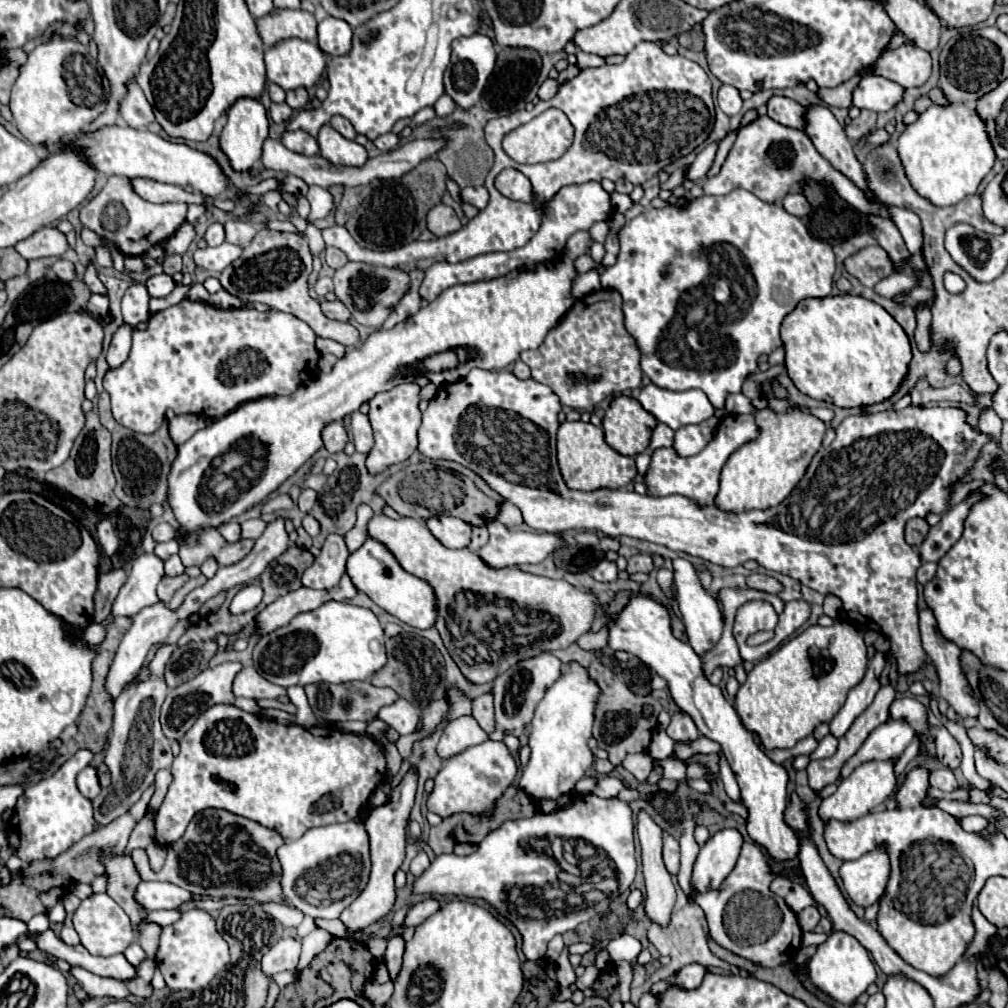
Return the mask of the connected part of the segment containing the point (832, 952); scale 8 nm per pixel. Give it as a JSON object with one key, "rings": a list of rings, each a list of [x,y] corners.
{"rings":[[[833,933],[823,945],[817,947],[817,953],[811,957],[809,963],[809,979],[811,983],[825,991],[829,997],[833,997],[839,1003],[855,1003],[861,993],[867,991],[871,983],[875,983],[875,963],[869,957],[869,951],[851,935],[847,933]]]}

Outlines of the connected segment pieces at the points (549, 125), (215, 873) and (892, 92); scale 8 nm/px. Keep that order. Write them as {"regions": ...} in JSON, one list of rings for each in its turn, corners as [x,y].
{"regions":[[[[547,109],[529,123],[521,125],[519,129],[507,133],[507,137],[503,139],[503,149],[517,163],[543,163],[561,157],[571,145],[571,139],[573,139],[573,127],[565,117],[565,113],[559,109]]],[[[205,809],[193,817],[185,835],[169,845],[165,865],[153,879],[179,885],[195,897],[237,897],[287,905],[287,897],[283,897],[283,889],[279,889],[283,869],[279,865],[277,849],[283,843],[285,837],[275,833],[275,829],[267,829],[223,809]]],[[[867,75],[853,91],[853,105],[859,109],[871,109],[875,113],[885,113],[903,101],[903,93],[905,89],[901,85],[895,85],[883,77]]]]}

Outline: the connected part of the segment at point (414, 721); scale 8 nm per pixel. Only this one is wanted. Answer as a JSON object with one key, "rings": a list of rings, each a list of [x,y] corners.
{"rings":[[[397,699],[395,703],[379,709],[379,713],[377,713],[377,719],[381,719],[387,725],[391,725],[401,735],[413,733],[419,723],[419,717],[419,708],[413,707],[409,701],[403,701],[403,699]]]}

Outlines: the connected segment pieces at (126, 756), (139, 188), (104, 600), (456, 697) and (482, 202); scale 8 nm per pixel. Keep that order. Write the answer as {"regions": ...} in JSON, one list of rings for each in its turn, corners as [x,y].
{"regions":[[[[163,645],[149,665],[151,679],[145,683],[139,683],[139,681],[129,683],[123,689],[123,693],[115,699],[113,729],[109,737],[109,747],[105,751],[105,765],[109,767],[109,773],[111,773],[111,785],[107,789],[101,789],[101,793],[93,799],[97,825],[109,825],[113,819],[117,819],[127,809],[131,809],[139,801],[141,793],[153,783],[155,773],[159,769],[171,767],[173,763],[171,741],[163,737],[163,729],[159,723],[159,711],[167,697],[163,671],[171,653],[173,653],[173,647]]],[[[131,179],[131,189],[139,197],[151,203],[167,203],[167,201],[183,201],[183,203],[197,203],[203,205],[203,197],[199,193],[187,193],[179,185],[167,185],[151,179]]],[[[113,569],[109,573],[99,575],[99,585],[97,585],[97,593],[95,593],[95,613],[93,613],[95,623],[103,623],[111,615],[113,601],[117,597],[119,589],[123,587],[125,579],[127,579],[127,575],[123,569]]],[[[449,687],[449,689],[447,689],[447,701],[449,701],[447,721],[455,721],[455,717],[471,715],[473,699],[471,699],[471,697],[467,697],[461,689],[457,689],[457,687]]],[[[465,187],[465,189],[461,189],[461,199],[465,203],[475,205],[477,209],[485,209],[487,201],[489,201],[489,193],[485,187]]]]}

